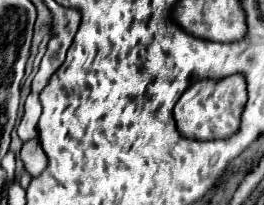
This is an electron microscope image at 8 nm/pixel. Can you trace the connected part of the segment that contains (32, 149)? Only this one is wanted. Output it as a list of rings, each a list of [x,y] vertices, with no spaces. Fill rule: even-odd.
[[[38,138],[24,142],[24,146],[20,150],[20,158],[24,162],[24,168],[30,172],[30,176],[42,174],[44,168],[46,168],[46,164],[48,164],[46,154],[42,152],[42,146],[40,146]]]

